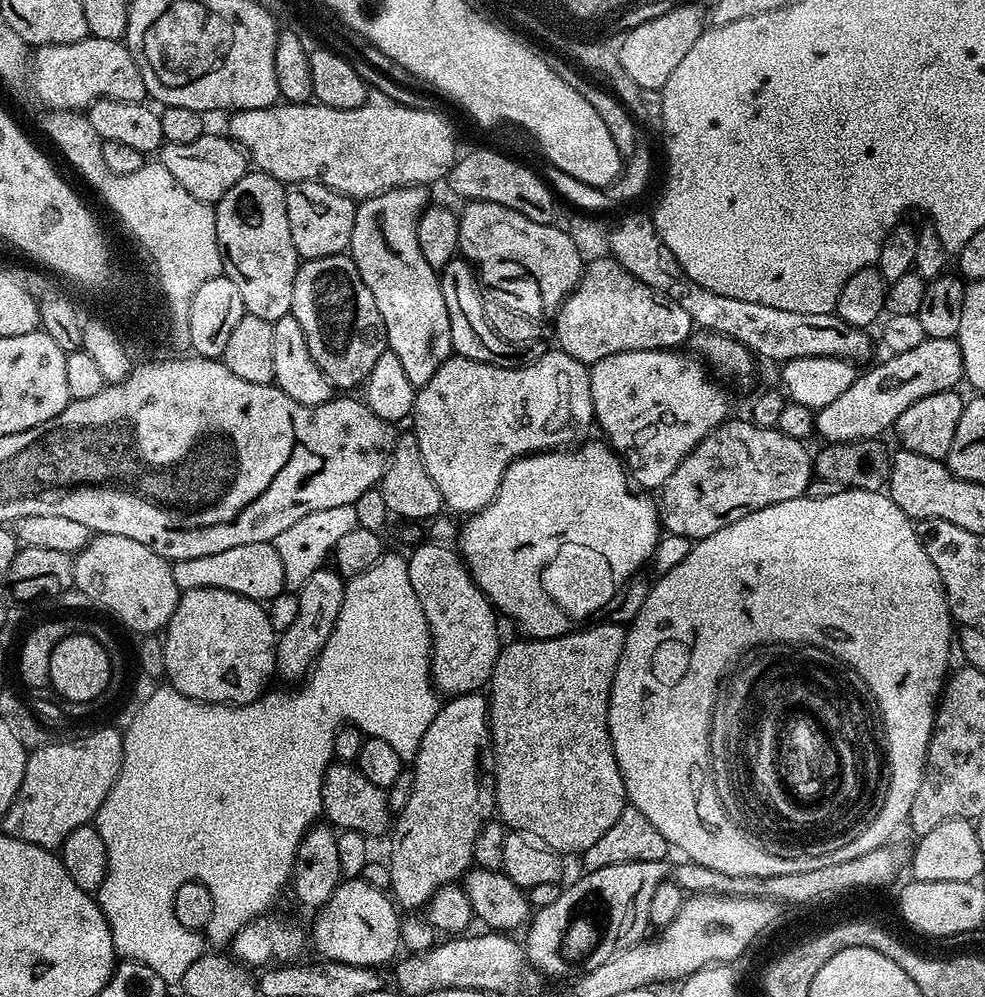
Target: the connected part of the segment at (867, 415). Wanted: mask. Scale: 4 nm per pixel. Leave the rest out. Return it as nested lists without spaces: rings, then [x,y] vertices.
[[[927,338],[906,353],[889,355],[869,372],[861,371],[834,402],[822,406],[815,413],[817,437],[830,444],[848,444],[851,440],[876,440],[891,429],[897,418],[914,402],[930,398],[930,394],[951,392],[956,383],[964,380],[964,363],[959,340]]]

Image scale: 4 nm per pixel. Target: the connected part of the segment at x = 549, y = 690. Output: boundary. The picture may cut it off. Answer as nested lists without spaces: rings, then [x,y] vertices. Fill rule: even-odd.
[[[611,622],[587,628],[553,640],[507,645],[496,659],[486,692],[490,752],[492,748],[496,755],[495,815],[505,829],[523,834],[557,854],[590,850],[618,822],[626,807],[624,783],[608,737],[608,699],[626,628]]]

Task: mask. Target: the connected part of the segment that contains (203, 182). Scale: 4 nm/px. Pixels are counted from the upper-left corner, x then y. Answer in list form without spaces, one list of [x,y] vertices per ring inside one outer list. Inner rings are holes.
[[[205,134],[192,142],[165,143],[158,153],[158,163],[166,166],[166,170],[170,170],[170,174],[174,174],[174,178],[178,178],[178,182],[182,182],[182,186],[194,194],[194,198],[210,205],[221,200],[226,190],[230,190],[230,186],[234,186],[234,182],[238,182],[238,178],[250,170],[250,161],[244,149],[224,134]]]

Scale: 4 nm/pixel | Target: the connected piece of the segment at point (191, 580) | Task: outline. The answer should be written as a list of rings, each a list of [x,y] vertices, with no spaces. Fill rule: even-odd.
[[[247,543],[219,554],[171,563],[171,576],[182,592],[218,589],[241,596],[251,602],[270,602],[285,591],[284,571],[273,543]]]

